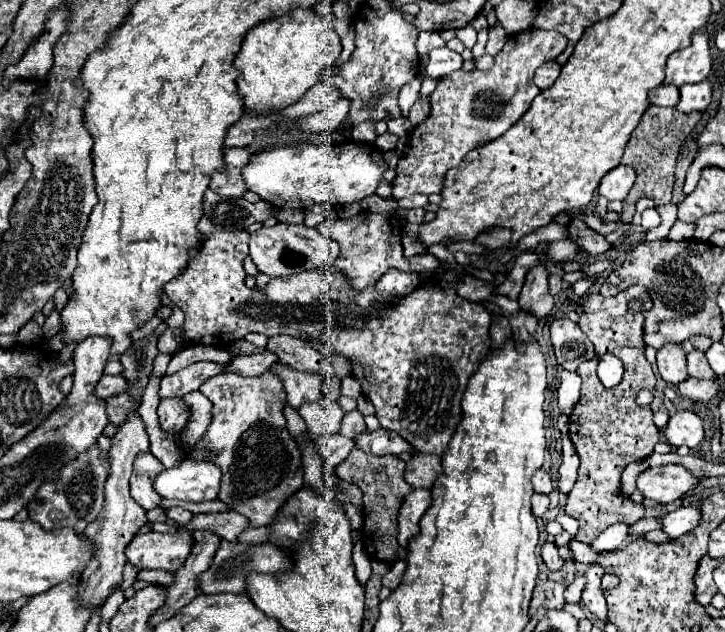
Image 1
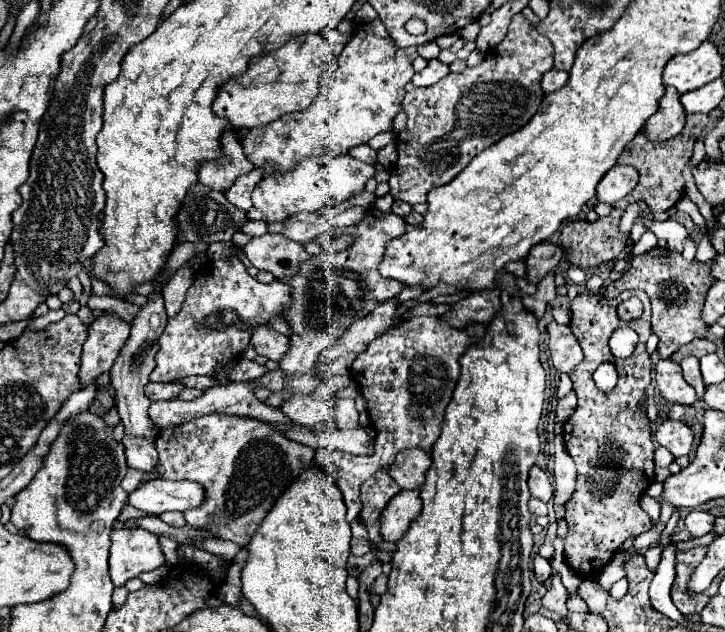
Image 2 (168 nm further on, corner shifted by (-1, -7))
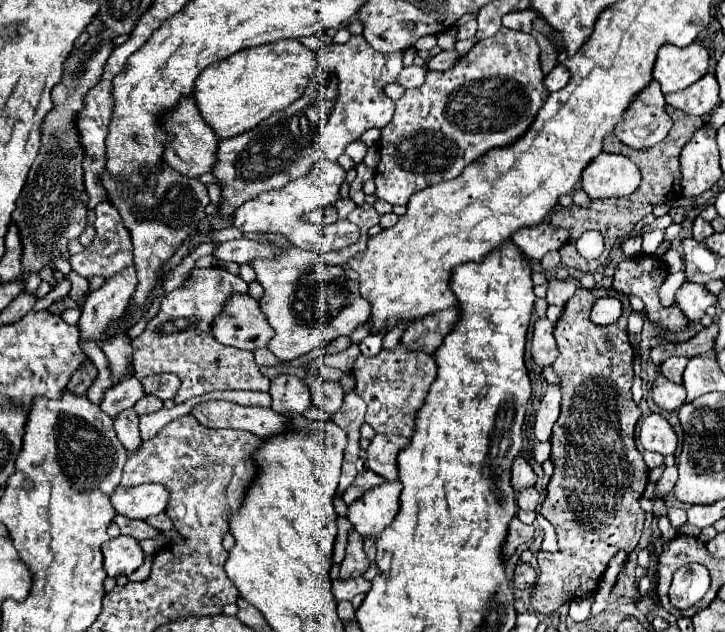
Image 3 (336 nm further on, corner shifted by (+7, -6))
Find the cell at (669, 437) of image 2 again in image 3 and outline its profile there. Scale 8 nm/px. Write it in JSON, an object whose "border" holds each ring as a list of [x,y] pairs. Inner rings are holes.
{"border":[[[650,414],[640,424],[640,444],[644,450],[658,452],[662,456],[674,454],[676,450],[676,432],[660,414]]]}

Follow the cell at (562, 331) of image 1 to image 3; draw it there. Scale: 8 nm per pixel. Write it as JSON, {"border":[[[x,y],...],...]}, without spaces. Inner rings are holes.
{"border":[[[536,320],[536,322],[534,322],[534,334],[532,334],[530,354],[532,354],[532,360],[534,360],[540,368],[552,366],[552,362],[554,362],[556,356],[560,354],[552,332],[554,332],[554,324],[552,324],[550,320]]]}

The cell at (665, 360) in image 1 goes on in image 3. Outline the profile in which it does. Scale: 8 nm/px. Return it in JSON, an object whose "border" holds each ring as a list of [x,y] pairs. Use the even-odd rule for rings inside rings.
{"border":[[[658,374],[652,384],[652,400],[658,408],[674,412],[684,404],[686,390],[684,390],[684,386],[674,384],[668,378],[664,378],[662,374]]]}

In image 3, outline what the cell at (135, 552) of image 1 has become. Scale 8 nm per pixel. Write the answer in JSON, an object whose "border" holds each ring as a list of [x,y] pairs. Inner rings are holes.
{"border":[[[118,536],[102,544],[104,554],[104,572],[112,578],[120,574],[132,574],[144,560],[144,552],[136,538]]]}

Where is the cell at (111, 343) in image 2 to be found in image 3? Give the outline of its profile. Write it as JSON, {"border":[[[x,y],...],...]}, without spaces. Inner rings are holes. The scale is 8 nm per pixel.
{"border":[[[128,266],[108,278],[102,288],[90,292],[78,322],[80,334],[98,342],[104,330],[124,314],[128,300],[132,298],[132,290],[136,290],[136,268]]]}

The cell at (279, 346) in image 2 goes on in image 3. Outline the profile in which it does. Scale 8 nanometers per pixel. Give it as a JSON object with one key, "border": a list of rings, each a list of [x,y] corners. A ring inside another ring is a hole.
{"border":[[[234,294],[224,304],[224,314],[212,322],[212,338],[240,350],[266,348],[274,330],[266,322],[258,300],[250,294]]]}

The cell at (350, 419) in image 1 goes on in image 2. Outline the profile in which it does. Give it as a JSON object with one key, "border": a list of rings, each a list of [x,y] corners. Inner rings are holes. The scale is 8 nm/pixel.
{"border":[[[336,399],[334,403],[336,403],[334,419],[338,429],[356,429],[360,413],[354,407],[354,399]]]}

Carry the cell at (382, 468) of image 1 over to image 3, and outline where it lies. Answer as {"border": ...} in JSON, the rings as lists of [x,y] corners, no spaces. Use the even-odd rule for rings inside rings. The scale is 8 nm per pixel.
{"border":[[[366,470],[366,472],[362,472],[362,474],[358,474],[356,478],[354,478],[354,482],[346,488],[346,492],[344,492],[344,502],[346,504],[352,504],[354,500],[358,500],[368,488],[372,488],[372,486],[378,486],[380,482],[384,482],[384,478],[380,478],[376,472],[372,472],[372,470]]]}

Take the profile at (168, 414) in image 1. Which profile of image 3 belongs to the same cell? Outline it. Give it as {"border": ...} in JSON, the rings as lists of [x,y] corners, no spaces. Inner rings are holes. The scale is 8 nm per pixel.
{"border":[[[144,396],[140,398],[140,402],[136,402],[134,410],[136,414],[152,414],[152,412],[158,412],[162,408],[162,402],[156,398],[156,396]]]}

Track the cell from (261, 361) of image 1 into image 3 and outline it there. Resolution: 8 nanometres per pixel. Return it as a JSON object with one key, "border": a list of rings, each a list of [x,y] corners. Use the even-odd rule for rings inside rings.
{"border":[[[154,374],[154,376],[142,378],[140,382],[142,382],[146,394],[152,394],[160,400],[174,398],[174,394],[180,386],[180,378],[176,378],[176,374]]]}

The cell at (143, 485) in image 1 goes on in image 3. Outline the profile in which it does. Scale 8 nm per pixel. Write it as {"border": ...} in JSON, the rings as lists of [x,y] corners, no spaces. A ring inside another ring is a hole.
{"border":[[[132,408],[124,410],[124,412],[118,414],[116,420],[114,420],[114,430],[116,430],[116,434],[118,434],[118,440],[124,444],[124,448],[126,448],[128,452],[136,450],[136,448],[140,446],[140,442],[142,442],[140,430],[138,430],[138,422],[140,422],[140,420],[138,420],[138,414],[136,414]]]}

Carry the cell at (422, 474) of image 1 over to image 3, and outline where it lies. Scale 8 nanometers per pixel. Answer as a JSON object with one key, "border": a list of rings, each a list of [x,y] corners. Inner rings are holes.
{"border":[[[374,434],[370,440],[370,446],[366,450],[366,464],[376,474],[380,474],[384,480],[392,482],[398,480],[398,466],[396,456],[400,448],[408,446],[406,438],[400,438],[396,434]]]}

